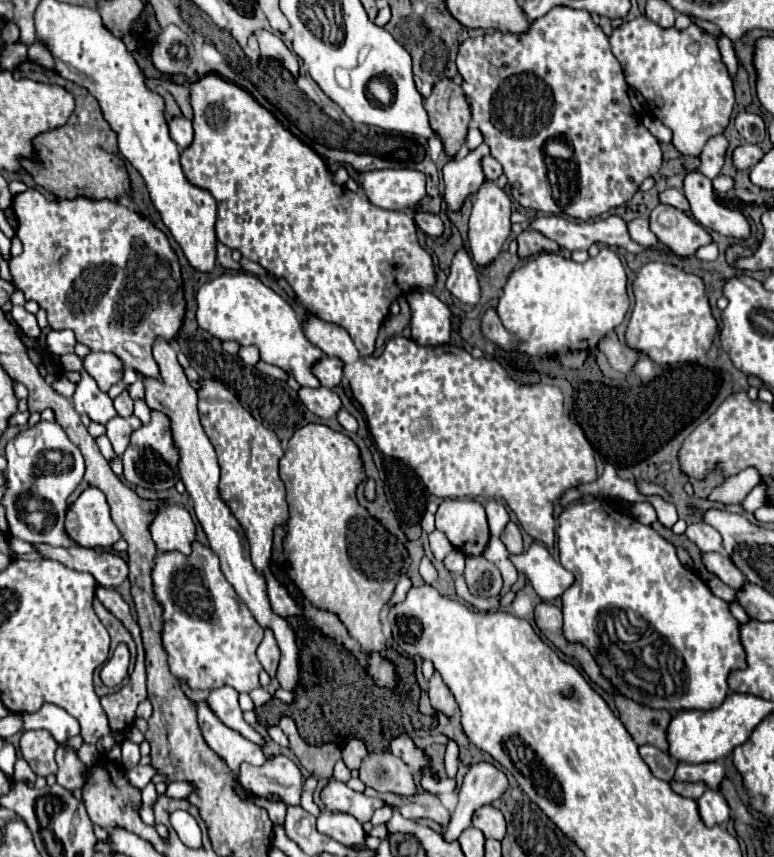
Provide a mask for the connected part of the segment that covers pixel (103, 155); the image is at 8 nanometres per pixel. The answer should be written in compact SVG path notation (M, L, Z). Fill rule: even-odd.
M25 60L23 64L19 64L13 72L17 72L19 76L37 80L37 82L59 84L65 90L69 90L75 98L75 110L71 114L71 118L67 120L67 124L37 134L33 138L35 158L21 158L21 164L31 174L31 178L45 190L53 192L57 198L89 196L89 198L97 198L97 200L101 200L101 198L119 200L121 196L127 196L129 178L127 178L123 158L117 150L117 134L109 126L109 122L103 118L101 106L95 100L95 96L87 88L83 88L75 82L69 82L69 80L57 76L57 72L49 72L31 60Z

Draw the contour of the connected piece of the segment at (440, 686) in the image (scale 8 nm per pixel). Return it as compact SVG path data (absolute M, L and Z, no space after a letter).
M435 672L433 678L429 680L429 700L431 700L431 706L445 714L445 716L453 716L457 712L457 702L451 694L451 690L443 684L441 676Z

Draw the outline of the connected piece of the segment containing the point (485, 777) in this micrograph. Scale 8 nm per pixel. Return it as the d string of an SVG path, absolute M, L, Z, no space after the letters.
M481 762L481 766L473 764L465 774L465 780L459 792L459 804L449 824L443 830L445 840L457 840L459 834L471 826L471 814L477 808L501 798L505 790L507 790L507 776L499 768L487 762Z

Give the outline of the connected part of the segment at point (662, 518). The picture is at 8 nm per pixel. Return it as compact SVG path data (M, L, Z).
M645 494L643 500L649 502L649 504L655 508L655 512L657 512L657 516L659 516L659 522L661 522L663 526L671 528L671 526L675 524L675 520L677 520L677 510L675 510L675 506L673 506L671 502L667 502L665 498L661 498L661 496L657 496L657 494Z

